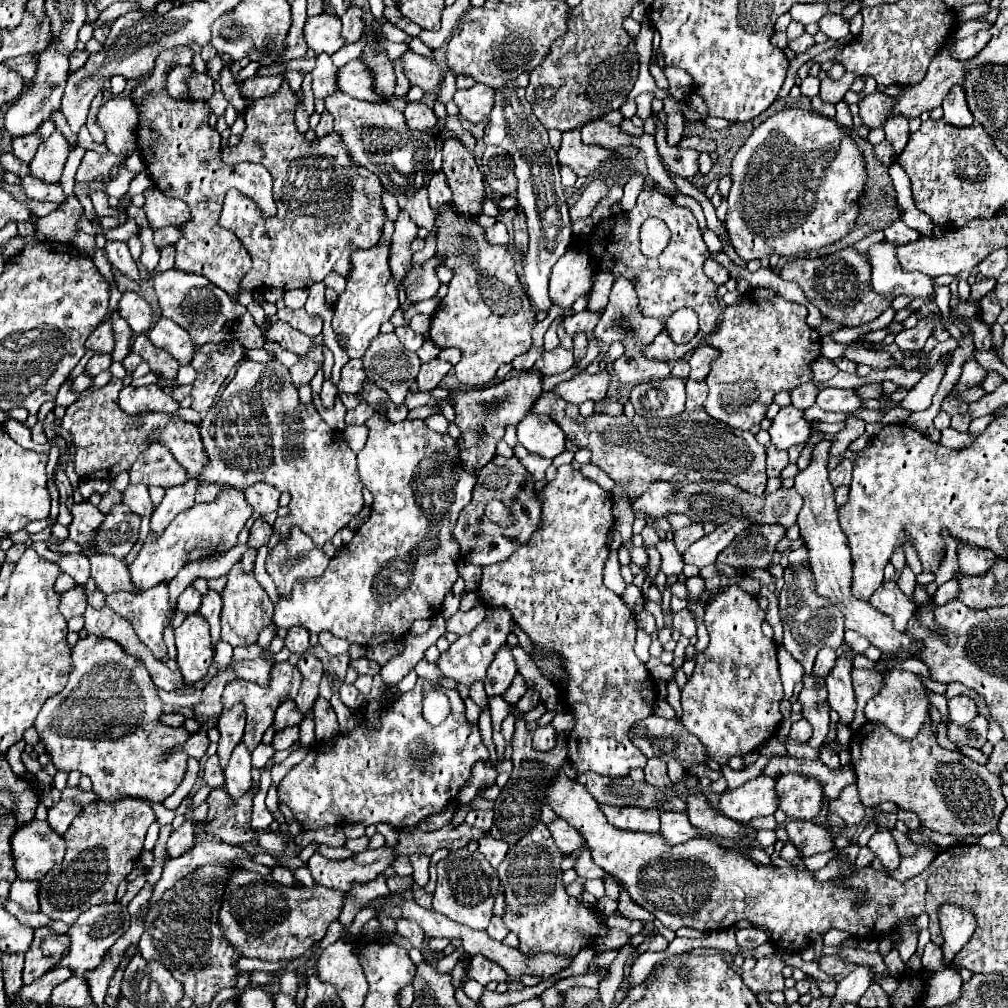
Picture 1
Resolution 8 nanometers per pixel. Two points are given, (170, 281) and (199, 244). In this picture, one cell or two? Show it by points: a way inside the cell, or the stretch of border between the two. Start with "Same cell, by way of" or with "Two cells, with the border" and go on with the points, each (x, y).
Two cells, with the border (175, 268), (184, 271), (184, 273), (203, 275), (214, 283), (216, 287), (220, 287), (230, 297), (235, 298)

